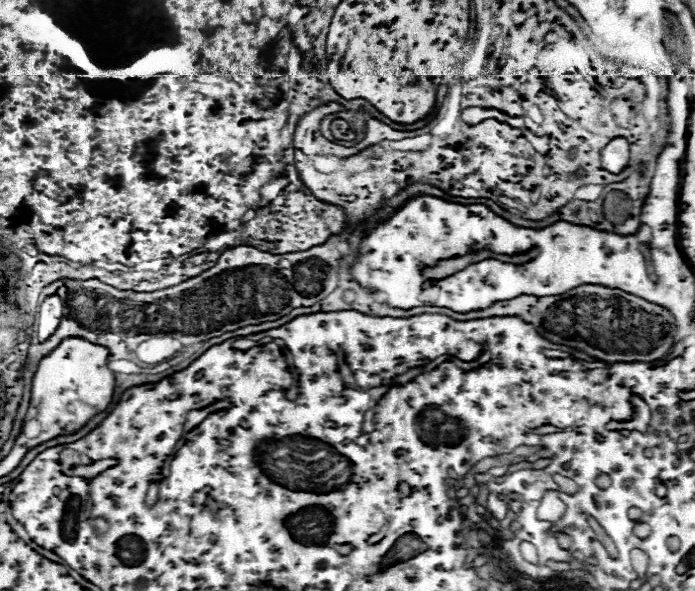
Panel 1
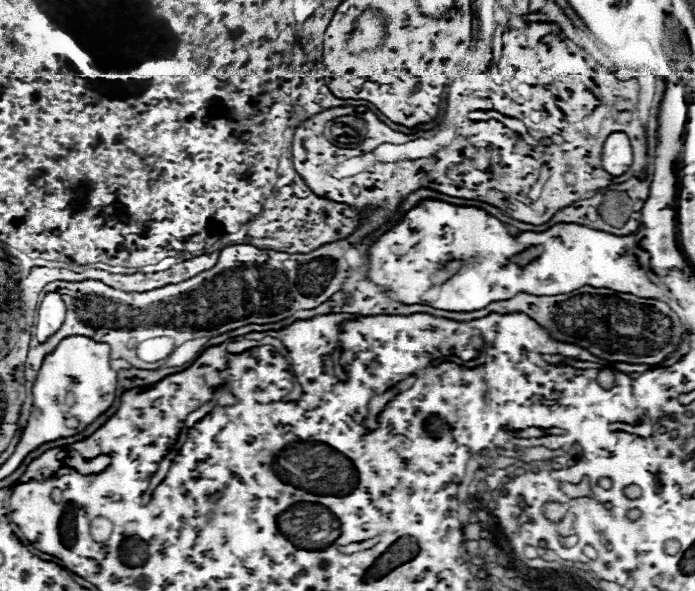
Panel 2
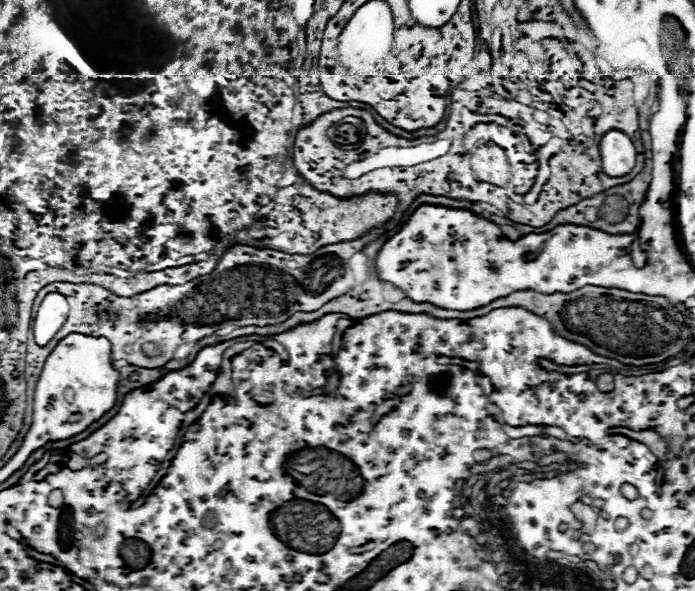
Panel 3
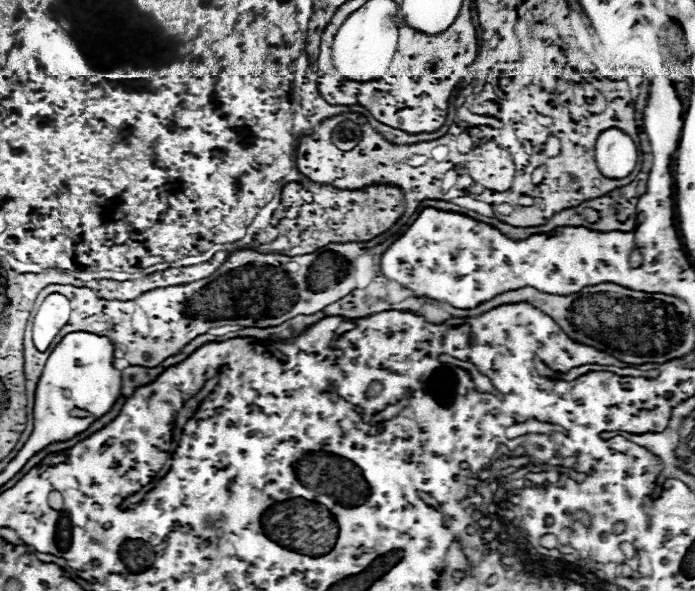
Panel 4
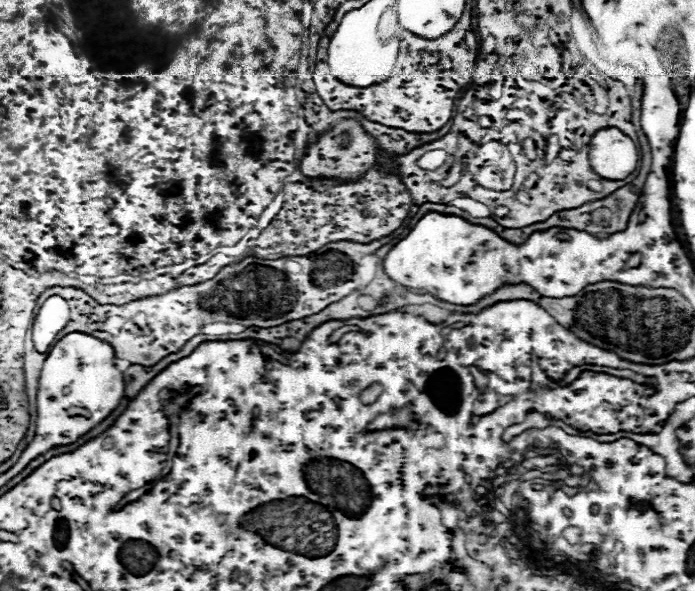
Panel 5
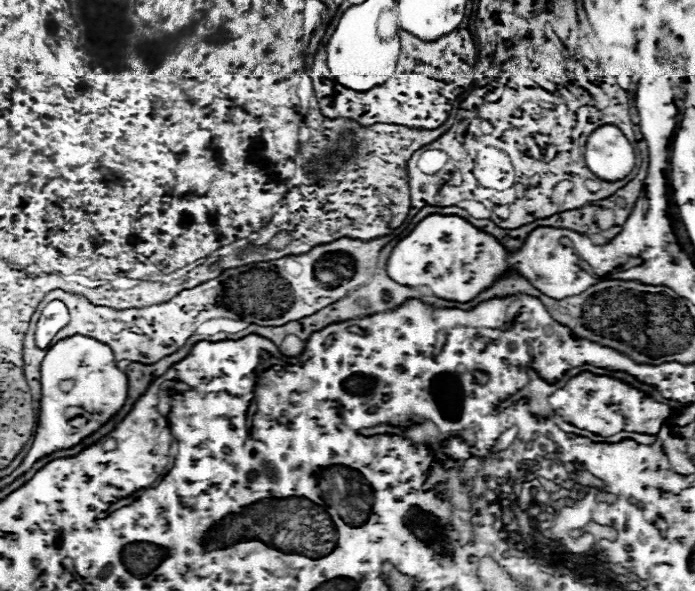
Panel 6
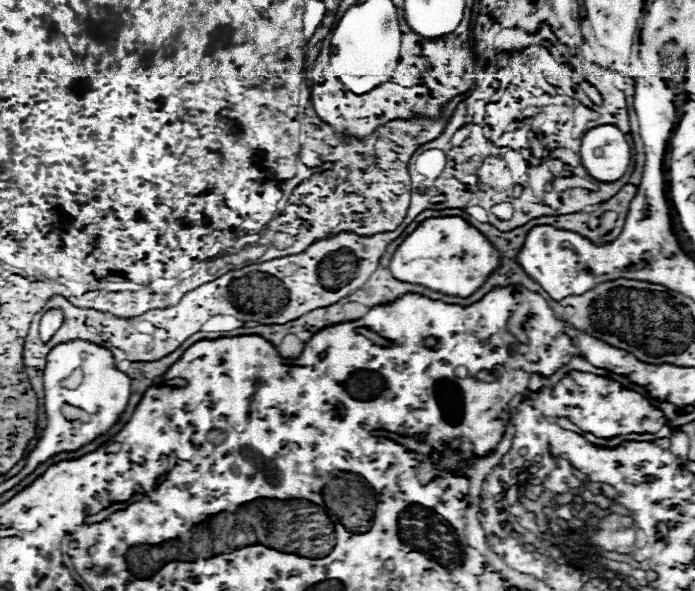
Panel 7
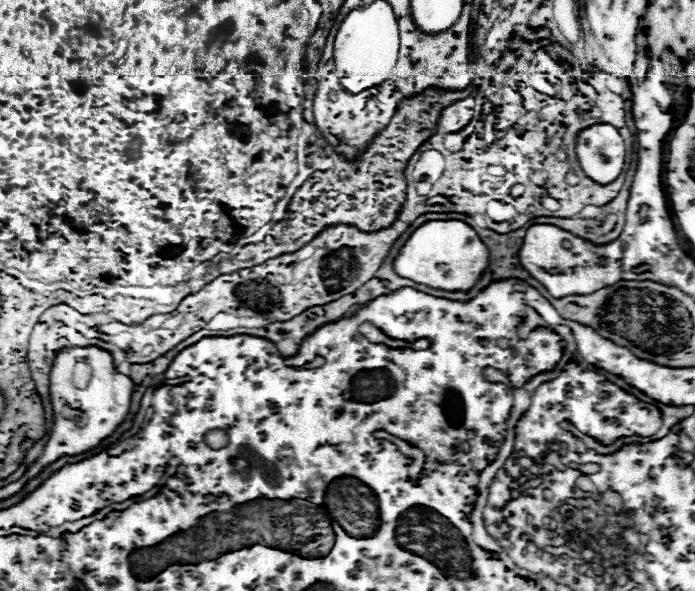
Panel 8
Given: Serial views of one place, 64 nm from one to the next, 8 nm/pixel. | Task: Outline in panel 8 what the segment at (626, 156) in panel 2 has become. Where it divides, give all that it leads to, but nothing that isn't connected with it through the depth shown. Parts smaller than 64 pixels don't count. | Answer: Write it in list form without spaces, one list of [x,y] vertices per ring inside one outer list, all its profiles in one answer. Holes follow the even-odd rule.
[[[594,124],[580,130],[576,142],[576,158],[590,180],[598,184],[616,180],[624,168],[624,156],[626,146],[614,126]]]

